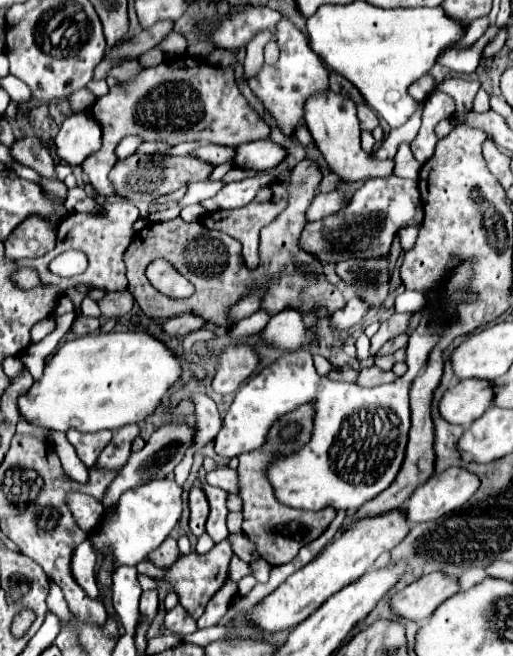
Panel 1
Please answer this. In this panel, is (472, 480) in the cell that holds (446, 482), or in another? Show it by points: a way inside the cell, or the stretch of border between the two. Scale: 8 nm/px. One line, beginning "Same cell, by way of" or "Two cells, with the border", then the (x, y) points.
Same cell, by way of (459, 483)

